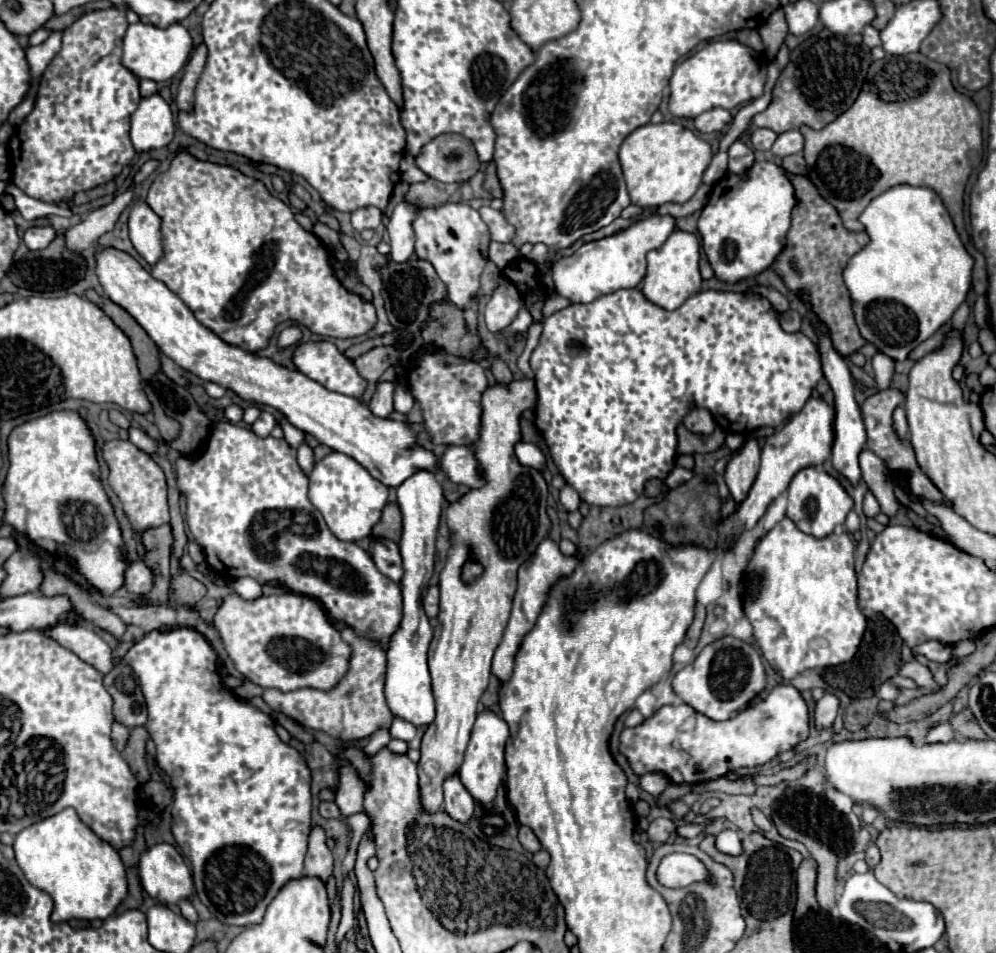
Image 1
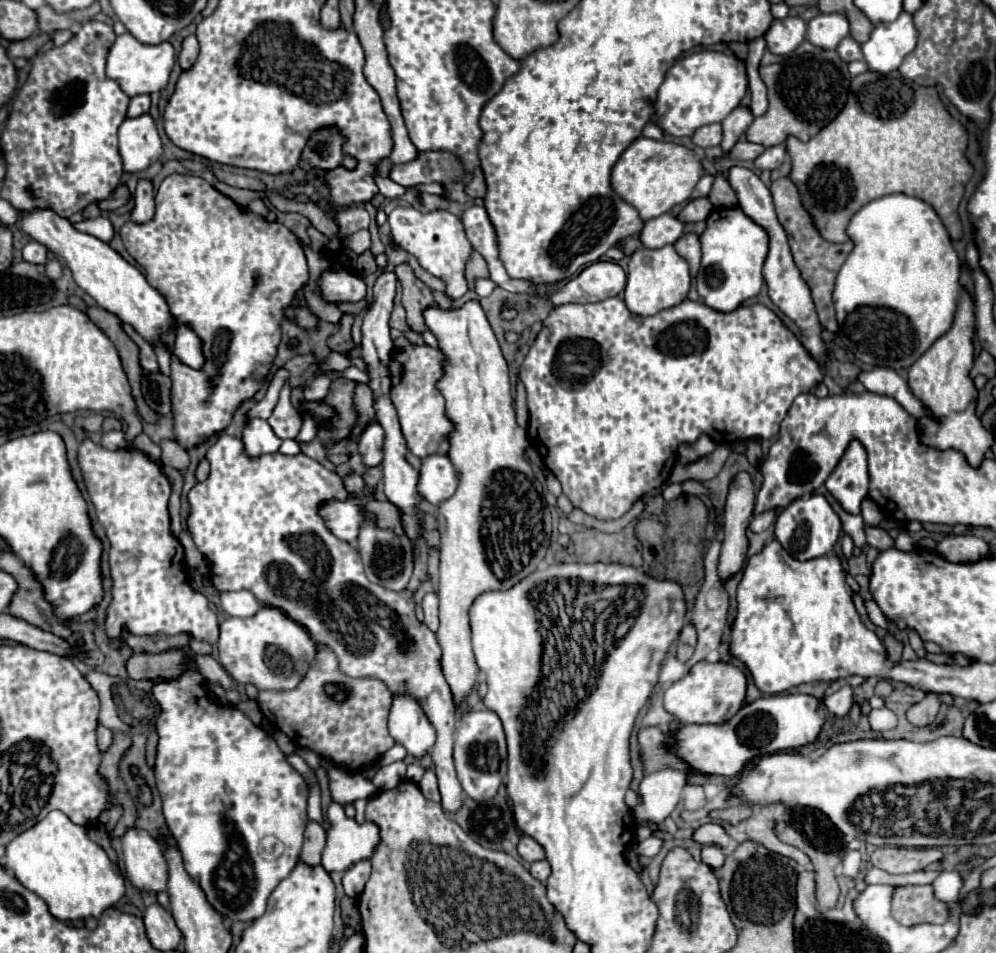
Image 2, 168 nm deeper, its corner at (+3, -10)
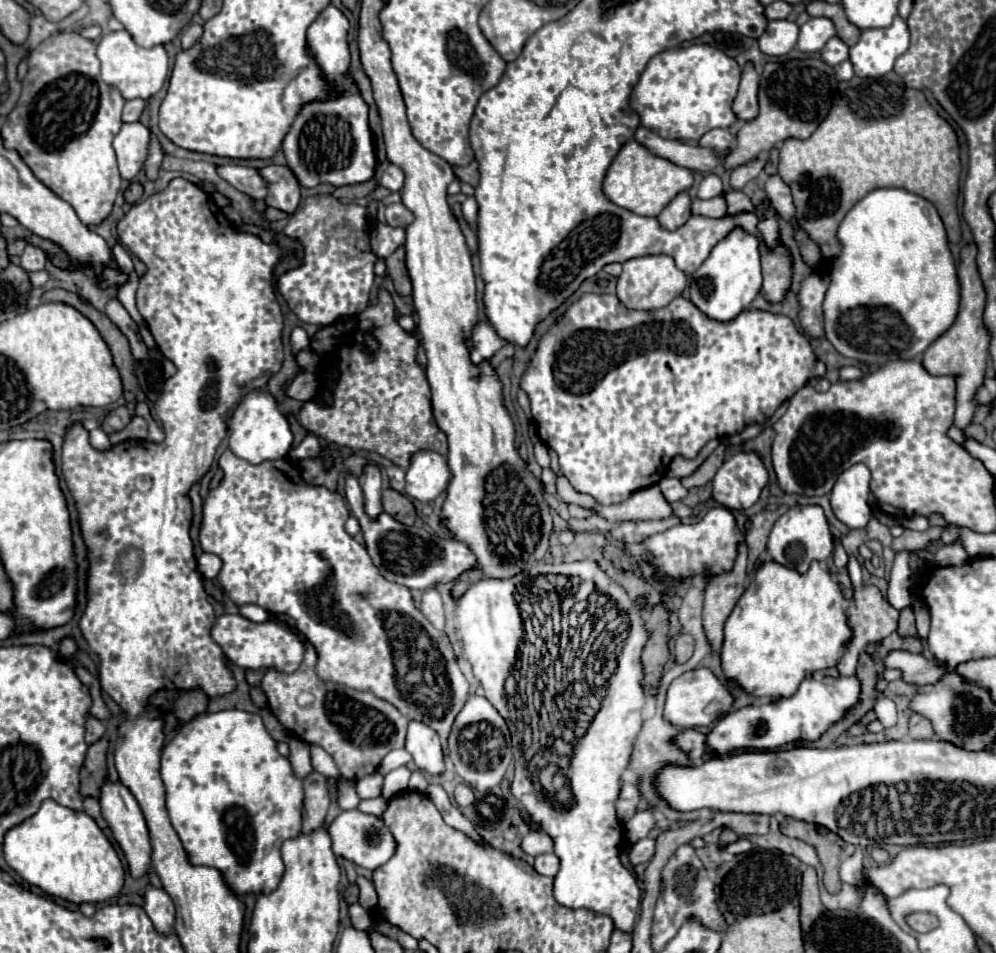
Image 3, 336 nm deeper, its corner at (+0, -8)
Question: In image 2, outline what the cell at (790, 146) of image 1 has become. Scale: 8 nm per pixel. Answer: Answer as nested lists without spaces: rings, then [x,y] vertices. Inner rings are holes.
[[[785,144],[771,146],[771,148],[767,148],[767,150],[755,160],[755,168],[757,168],[757,170],[775,170],[775,168],[779,168],[779,166],[783,164],[785,156],[787,156]]]

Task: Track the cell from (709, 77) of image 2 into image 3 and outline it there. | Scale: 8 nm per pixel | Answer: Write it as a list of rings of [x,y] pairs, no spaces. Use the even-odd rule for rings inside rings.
[[[708,44],[676,46],[656,54],[642,72],[630,94],[630,108],[640,116],[640,124],[662,138],[700,140],[704,132],[734,126],[732,100],[740,84],[740,66],[734,58]]]

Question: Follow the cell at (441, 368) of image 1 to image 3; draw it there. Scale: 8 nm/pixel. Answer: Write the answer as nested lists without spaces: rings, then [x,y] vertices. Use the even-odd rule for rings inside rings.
[[[380,288],[378,304],[368,306],[356,316],[348,342],[342,340],[330,356],[322,358],[318,378],[332,376],[332,406],[316,404],[316,400],[304,402],[298,414],[302,428],[322,436],[326,442],[346,446],[356,454],[378,452],[400,468],[406,468],[418,450],[432,450],[446,456],[448,442],[432,416],[430,384],[424,370],[416,364],[418,344],[420,338],[404,332],[396,322],[390,292]],[[366,334],[372,334],[378,342],[378,348],[372,352],[366,348]],[[348,398],[358,402],[358,410],[352,414],[342,412],[342,404]]]

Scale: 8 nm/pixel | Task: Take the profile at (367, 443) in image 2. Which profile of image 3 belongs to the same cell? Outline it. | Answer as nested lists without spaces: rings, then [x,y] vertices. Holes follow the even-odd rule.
[[[368,464],[358,478],[360,486],[364,490],[364,504],[366,504],[366,514],[376,520],[382,512],[382,478],[380,478],[380,468],[374,464]]]

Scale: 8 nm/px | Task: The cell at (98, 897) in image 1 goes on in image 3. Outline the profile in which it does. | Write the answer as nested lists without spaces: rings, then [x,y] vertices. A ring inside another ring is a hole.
[[[44,800],[34,816],[10,828],[4,836],[2,850],[8,866],[26,882],[74,904],[116,898],[124,885],[122,862],[96,820],[82,810],[60,806],[54,800]]]

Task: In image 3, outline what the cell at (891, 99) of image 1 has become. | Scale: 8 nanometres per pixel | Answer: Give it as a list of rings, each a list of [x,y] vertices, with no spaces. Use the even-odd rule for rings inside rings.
[[[894,72],[882,78],[854,76],[848,82],[840,82],[838,92],[832,100],[832,108],[828,116],[820,122],[816,132],[806,140],[790,138],[782,144],[778,174],[782,176],[786,186],[790,186],[796,206],[794,222],[798,222],[798,226],[810,236],[810,240],[820,246],[822,258],[826,262],[832,262],[840,254],[840,244],[836,238],[840,220],[858,200],[862,200],[868,192],[876,188],[904,188],[930,200],[940,212],[948,240],[952,244],[960,242],[960,220],[956,212],[960,158],[956,134],[950,124],[934,112],[924,94],[920,90],[906,88]]]

